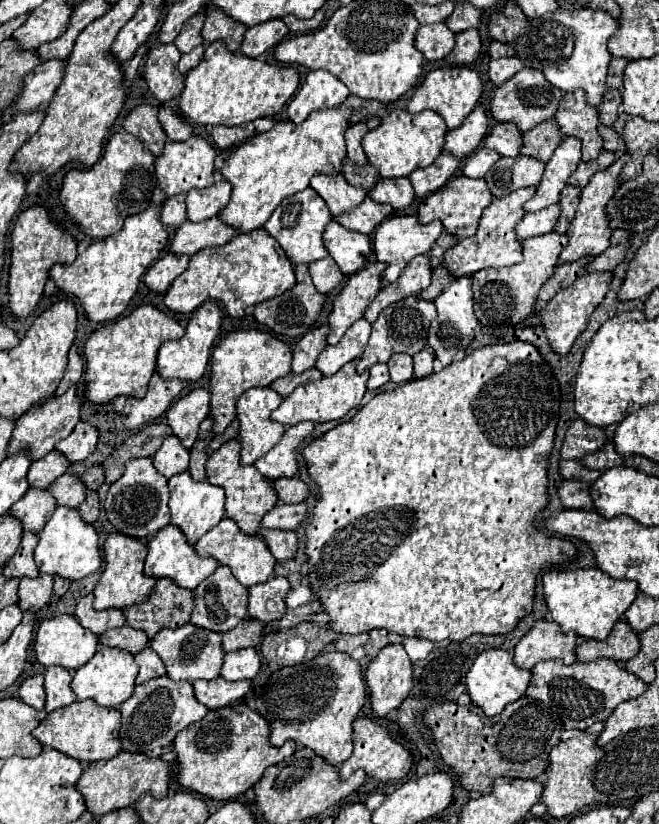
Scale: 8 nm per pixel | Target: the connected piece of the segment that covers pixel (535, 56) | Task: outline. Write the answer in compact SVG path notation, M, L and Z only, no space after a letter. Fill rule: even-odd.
M575 9L575 11L555 11L543 17L531 19L523 33L515 39L515 55L525 67L539 69L545 79L561 91L585 91L585 101L593 107L601 103L605 93L605 77L611 55L607 51L607 39L615 35L617 21L605 11Z

